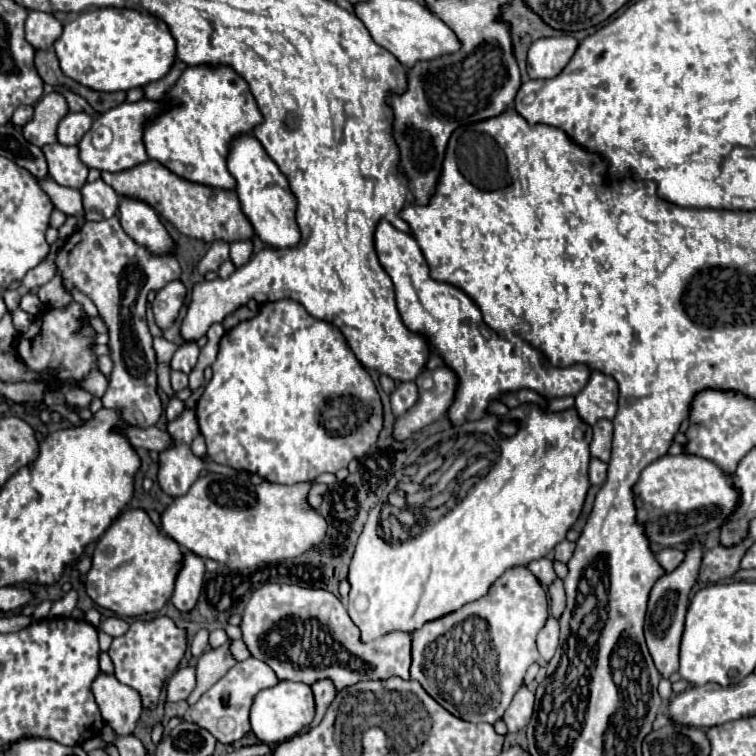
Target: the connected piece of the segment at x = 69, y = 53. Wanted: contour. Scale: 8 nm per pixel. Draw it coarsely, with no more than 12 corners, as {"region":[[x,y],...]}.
{"region":[[94,8],[54,42],[98,92],[156,82],[176,40],[152,14]]}

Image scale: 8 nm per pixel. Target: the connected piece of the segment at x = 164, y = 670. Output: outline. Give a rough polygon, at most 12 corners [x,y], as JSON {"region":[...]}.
{"region":[[170,618],[136,620],[108,650],[114,676],[157,707],[186,650]]}

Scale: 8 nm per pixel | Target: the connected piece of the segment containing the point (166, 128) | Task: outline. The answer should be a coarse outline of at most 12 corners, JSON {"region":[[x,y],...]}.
{"region":[[188,66],[146,154],[234,188],[230,142],[262,122],[230,66]]}

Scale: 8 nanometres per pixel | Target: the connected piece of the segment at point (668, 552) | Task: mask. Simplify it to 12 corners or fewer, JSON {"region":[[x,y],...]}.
{"region":[[662,548],[656,558],[666,572],[674,572],[686,558],[680,548]]}

